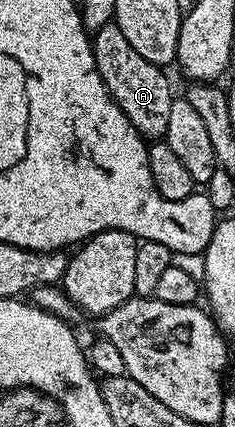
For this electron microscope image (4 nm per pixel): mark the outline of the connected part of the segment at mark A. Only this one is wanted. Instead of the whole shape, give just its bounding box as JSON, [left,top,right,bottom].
[91,21,174,140]

